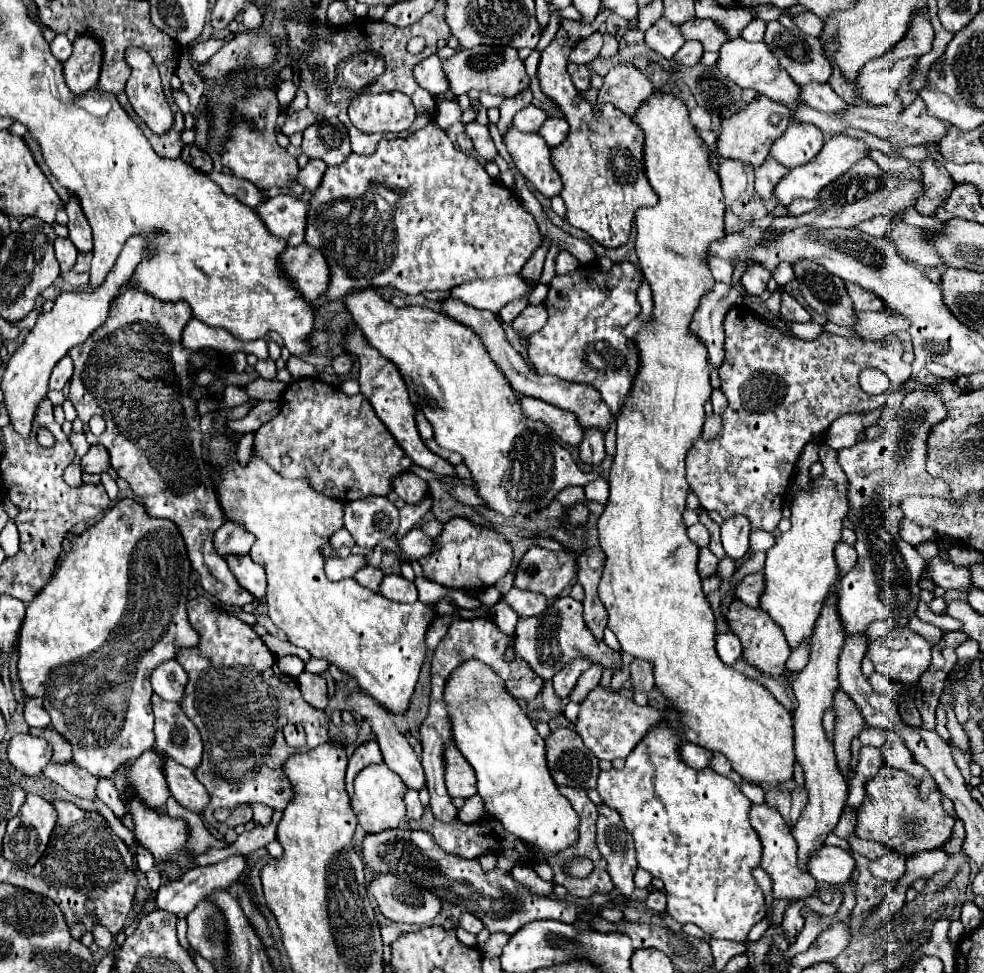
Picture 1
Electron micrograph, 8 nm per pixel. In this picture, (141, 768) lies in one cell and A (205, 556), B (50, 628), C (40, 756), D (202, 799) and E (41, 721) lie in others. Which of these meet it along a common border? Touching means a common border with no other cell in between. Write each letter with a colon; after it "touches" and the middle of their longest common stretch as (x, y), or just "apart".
A: apart
B: touches (132, 760)
C: apart
D: touches (166, 777)
E: apart

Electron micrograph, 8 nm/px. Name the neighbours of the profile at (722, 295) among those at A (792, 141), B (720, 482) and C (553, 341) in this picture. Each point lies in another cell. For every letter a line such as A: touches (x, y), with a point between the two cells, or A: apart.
A: apart
B: touches (723, 333)
C: apart

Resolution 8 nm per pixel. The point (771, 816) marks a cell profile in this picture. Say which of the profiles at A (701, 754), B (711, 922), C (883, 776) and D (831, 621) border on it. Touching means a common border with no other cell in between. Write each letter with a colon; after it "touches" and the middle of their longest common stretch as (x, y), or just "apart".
A: apart
B: touches (756, 834)
C: apart
D: touches (797, 851)

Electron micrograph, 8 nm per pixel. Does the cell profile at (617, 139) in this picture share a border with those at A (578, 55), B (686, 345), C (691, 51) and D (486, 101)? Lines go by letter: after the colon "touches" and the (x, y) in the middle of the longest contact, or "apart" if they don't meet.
A: touches (580, 41)
B: touches (644, 172)
C: apart
D: apart

